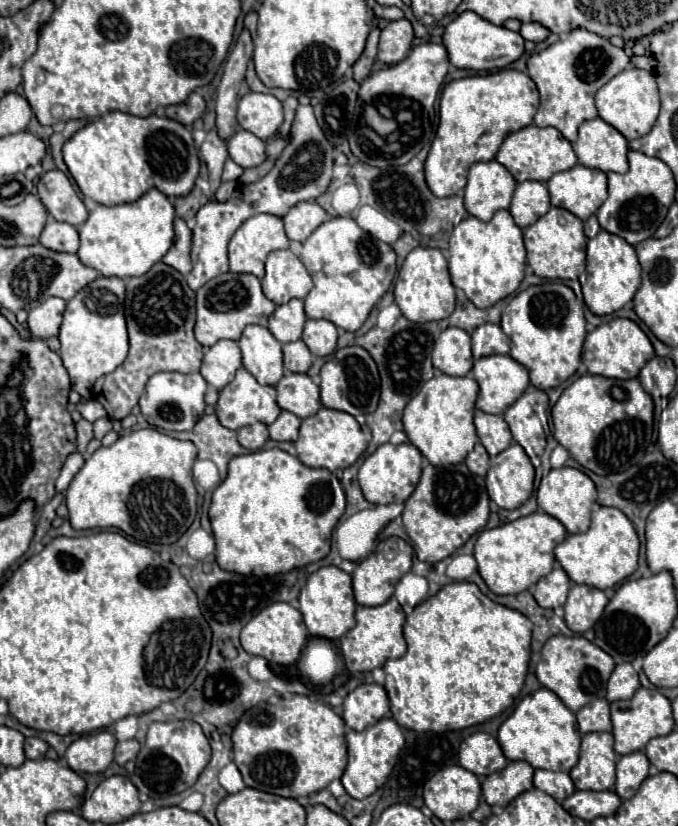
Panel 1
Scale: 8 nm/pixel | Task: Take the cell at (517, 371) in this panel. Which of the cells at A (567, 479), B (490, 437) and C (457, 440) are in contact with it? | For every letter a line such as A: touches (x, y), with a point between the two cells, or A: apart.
A: apart
B: touches (488, 412)
C: touches (478, 391)

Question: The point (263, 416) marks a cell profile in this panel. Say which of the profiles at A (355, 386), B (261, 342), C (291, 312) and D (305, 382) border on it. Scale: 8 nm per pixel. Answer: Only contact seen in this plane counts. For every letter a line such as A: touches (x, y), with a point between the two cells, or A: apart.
A: apart
B: touches (256, 378)
C: apart
D: touches (276, 399)

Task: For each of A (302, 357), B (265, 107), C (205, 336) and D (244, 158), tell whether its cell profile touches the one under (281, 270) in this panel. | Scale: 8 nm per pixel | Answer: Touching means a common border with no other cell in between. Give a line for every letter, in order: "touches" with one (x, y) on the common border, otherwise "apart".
A: apart
B: apart
C: touches (266, 295)
D: apart

